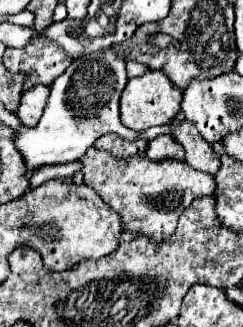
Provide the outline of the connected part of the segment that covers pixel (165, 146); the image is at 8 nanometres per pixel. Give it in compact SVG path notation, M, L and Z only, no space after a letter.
M163 134L149 142L147 156L155 162L159 162L159 160L179 160L181 162L185 156L185 150L181 150L181 144L175 142L169 134Z

